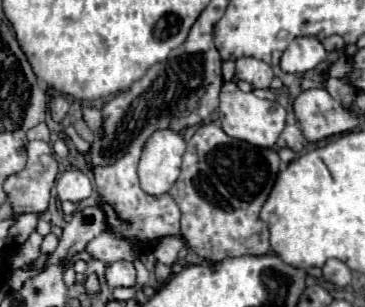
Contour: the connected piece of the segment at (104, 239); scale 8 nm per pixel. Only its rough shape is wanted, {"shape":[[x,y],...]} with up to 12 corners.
{"shape":[[103,230],[87,250],[105,264],[135,260],[129,242]]}

